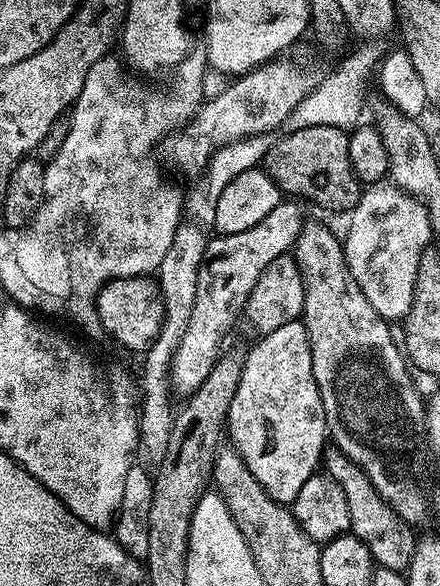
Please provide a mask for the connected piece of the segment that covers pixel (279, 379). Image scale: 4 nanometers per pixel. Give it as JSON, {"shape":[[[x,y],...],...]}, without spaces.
{"shape":[[[300,320],[283,323],[258,341],[243,357],[245,366],[235,399],[231,399],[227,435],[263,491],[289,507],[303,483],[318,472],[321,452],[327,446],[323,399],[315,383],[309,336]]]}

